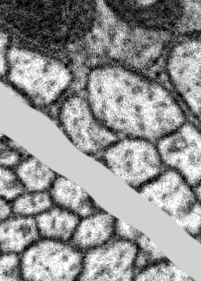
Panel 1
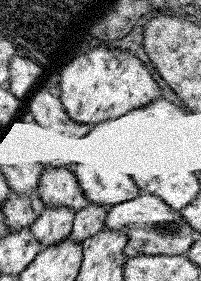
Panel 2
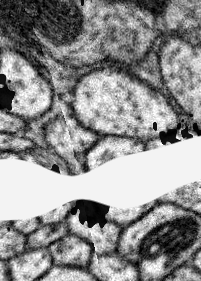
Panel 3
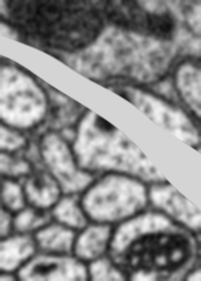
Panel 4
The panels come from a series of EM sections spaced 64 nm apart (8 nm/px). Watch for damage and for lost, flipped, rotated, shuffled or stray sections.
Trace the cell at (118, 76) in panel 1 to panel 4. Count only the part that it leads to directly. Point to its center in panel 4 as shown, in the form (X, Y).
(110, 139)

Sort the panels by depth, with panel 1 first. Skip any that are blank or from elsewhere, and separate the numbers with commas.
1, 2, 3, 4

